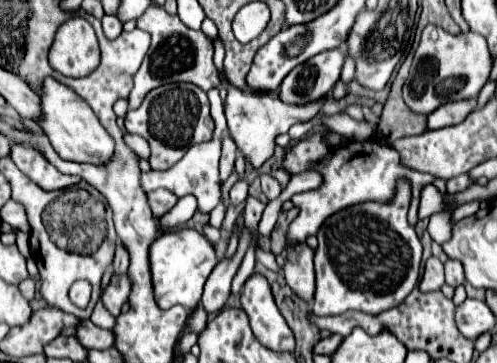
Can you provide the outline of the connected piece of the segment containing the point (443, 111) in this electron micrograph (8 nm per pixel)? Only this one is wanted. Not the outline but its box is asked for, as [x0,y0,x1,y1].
[427,100,477,130]

